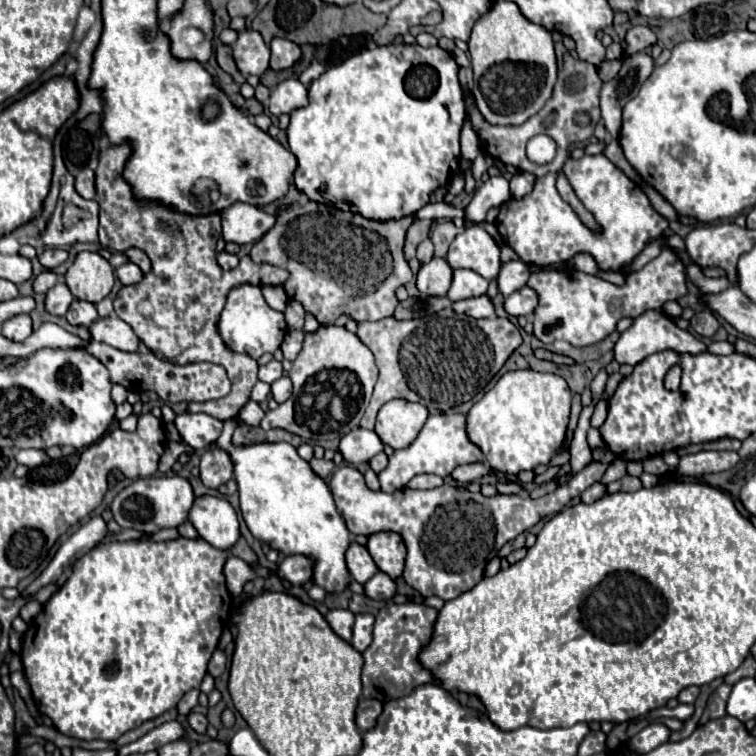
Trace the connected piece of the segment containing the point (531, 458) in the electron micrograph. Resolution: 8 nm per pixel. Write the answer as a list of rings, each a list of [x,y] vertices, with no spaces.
[[[513,370],[503,374],[499,382],[469,410],[467,436],[475,446],[481,448],[489,466],[495,472],[517,474],[521,470],[533,470],[551,460],[559,444],[565,440],[569,412],[571,412],[571,392],[561,376],[533,372],[533,370]]]

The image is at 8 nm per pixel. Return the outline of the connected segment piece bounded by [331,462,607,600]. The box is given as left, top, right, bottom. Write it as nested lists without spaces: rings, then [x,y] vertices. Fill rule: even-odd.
[[[591,462],[577,476],[573,476],[565,486],[557,488],[543,498],[531,500],[517,494],[503,496],[497,494],[487,498],[483,494],[471,494],[465,488],[443,484],[433,490],[411,490],[399,488],[391,494],[379,490],[371,492],[365,486],[363,474],[351,466],[339,466],[331,480],[331,492],[339,512],[351,534],[371,536],[375,532],[397,532],[405,540],[407,556],[403,570],[405,582],[421,592],[421,596],[439,596],[441,600],[453,600],[461,590],[469,590],[483,578],[483,570],[497,552],[513,540],[517,534],[535,526],[543,516],[557,514],[563,510],[571,498],[579,496],[591,484],[595,484],[603,472],[605,464]],[[431,526],[431,562],[423,550],[425,528]]]

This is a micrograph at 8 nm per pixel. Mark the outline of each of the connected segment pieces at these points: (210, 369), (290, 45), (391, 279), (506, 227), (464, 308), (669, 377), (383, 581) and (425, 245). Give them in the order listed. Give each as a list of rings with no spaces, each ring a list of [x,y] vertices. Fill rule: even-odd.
[[[91,342],[85,350],[107,366],[107,370],[111,372],[111,380],[115,384],[121,384],[133,392],[153,390],[165,402],[191,402],[191,400],[193,402],[205,402],[205,400],[213,400],[213,398],[223,398],[231,390],[225,368],[211,364],[211,362],[177,366],[177,364],[171,364],[167,360],[157,358],[151,352],[149,354],[141,354],[141,352],[131,354],[131,352],[121,352],[113,346],[107,346],[101,342]]]
[[[273,38],[271,40],[271,68],[285,70],[291,68],[301,56],[301,50],[295,42],[287,38]]]
[[[319,202],[293,204],[277,214],[275,226],[251,248],[253,262],[269,262],[289,270],[285,292],[321,324],[347,314],[355,322],[381,320],[399,304],[395,292],[413,274],[403,258],[403,242],[411,216],[375,222]]]
[[[603,154],[583,156],[581,160],[569,158],[563,164],[563,174],[569,178],[571,188],[583,206],[595,216],[601,232],[589,230],[575,210],[559,196],[555,188],[557,174],[545,174],[535,180],[531,194],[521,200],[507,200],[499,208],[497,230],[505,244],[509,244],[515,254],[531,264],[545,266],[553,262],[567,262],[575,254],[591,254],[603,272],[619,272],[629,266],[649,242],[657,240],[669,222],[651,206],[649,198],[641,188],[637,188],[619,168],[615,168]]]
[[[487,296],[481,298],[469,298],[469,300],[457,300],[453,302],[453,310],[457,314],[467,314],[471,318],[493,318],[495,310]]]
[[[674,366],[670,371],[667,373],[665,377],[665,388],[671,391],[676,391],[680,387],[680,379],[681,379],[682,370],[681,367]]]
[[[377,572],[373,578],[369,578],[363,588],[365,596],[371,600],[389,600],[395,594],[395,582],[383,572]]]
[[[429,238],[423,240],[423,242],[417,246],[417,258],[419,258],[419,262],[429,262],[429,260],[433,258],[433,244],[431,244]]]

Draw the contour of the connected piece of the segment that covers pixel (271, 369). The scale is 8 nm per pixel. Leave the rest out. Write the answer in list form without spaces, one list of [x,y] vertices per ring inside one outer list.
[[[271,360],[271,362],[265,364],[265,366],[259,366],[259,380],[261,380],[261,382],[271,384],[271,382],[275,382],[275,380],[281,378],[281,376],[283,376],[283,366],[281,366],[281,362],[277,362],[277,360]]]

